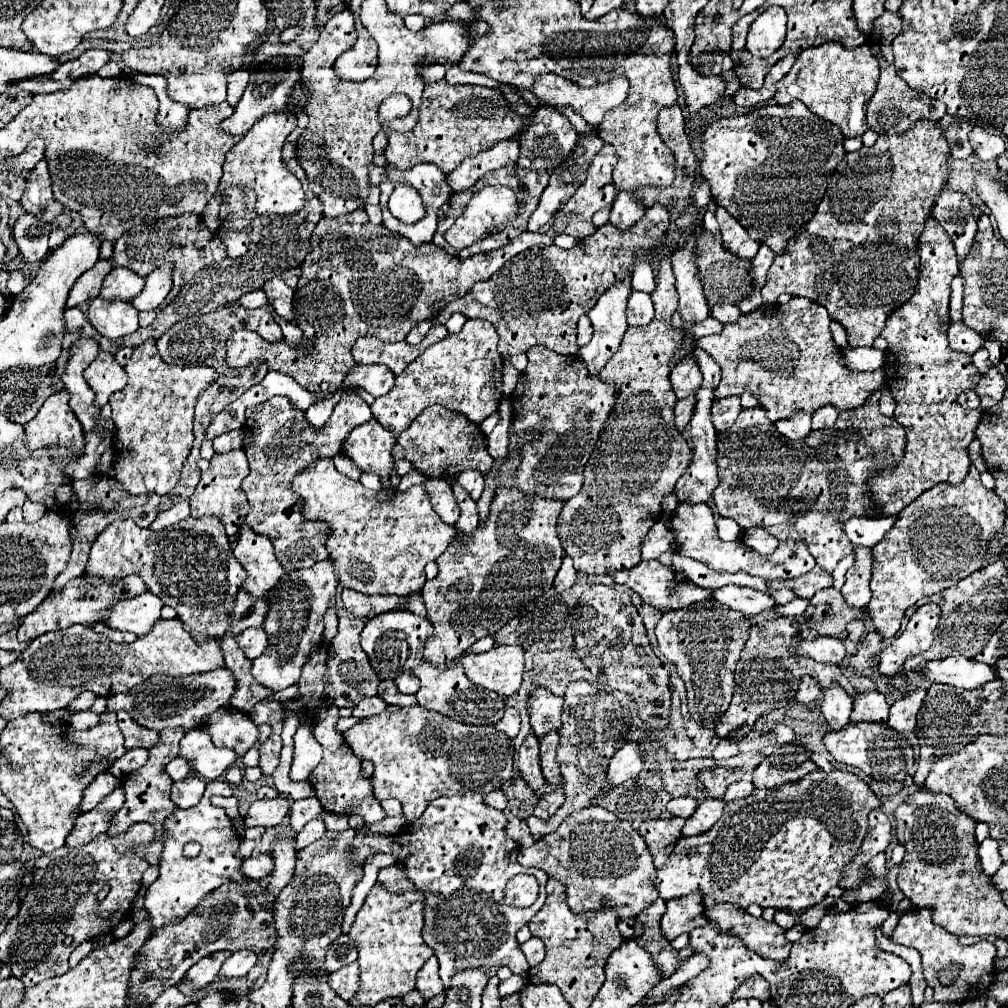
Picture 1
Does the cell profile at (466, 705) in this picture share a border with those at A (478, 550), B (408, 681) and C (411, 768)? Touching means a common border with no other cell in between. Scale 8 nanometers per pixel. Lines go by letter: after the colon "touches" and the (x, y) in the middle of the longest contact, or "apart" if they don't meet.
A: touches (441, 662)
B: touches (419, 680)
C: touches (453, 718)

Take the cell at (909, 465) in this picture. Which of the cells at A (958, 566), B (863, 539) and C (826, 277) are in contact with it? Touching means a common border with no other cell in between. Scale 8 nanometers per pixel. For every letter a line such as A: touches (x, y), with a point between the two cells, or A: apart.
A: touches (934, 486)
B: touches (889, 515)
C: touches (916, 279)

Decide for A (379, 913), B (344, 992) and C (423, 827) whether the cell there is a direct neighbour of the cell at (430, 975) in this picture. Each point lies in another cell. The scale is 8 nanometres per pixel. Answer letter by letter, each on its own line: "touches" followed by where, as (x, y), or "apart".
A: touches (420, 968)
B: apart
C: touches (442, 983)

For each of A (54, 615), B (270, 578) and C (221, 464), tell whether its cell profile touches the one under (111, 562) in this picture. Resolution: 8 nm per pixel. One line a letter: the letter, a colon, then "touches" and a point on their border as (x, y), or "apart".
A: touches (127, 576)
B: touches (240, 564)
C: touches (218, 520)

